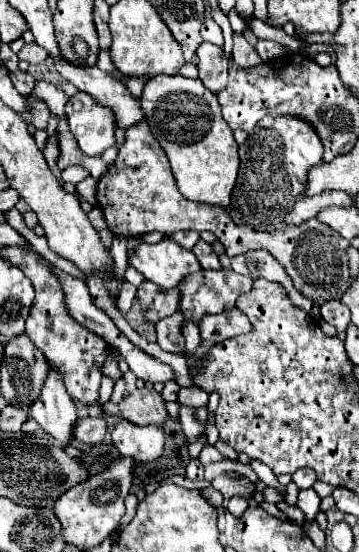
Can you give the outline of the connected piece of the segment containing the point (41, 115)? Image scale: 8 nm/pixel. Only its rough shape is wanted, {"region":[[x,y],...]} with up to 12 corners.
{"region":[[31,99],[33,113],[21,113],[27,123],[45,129],[49,109],[43,103]]}

